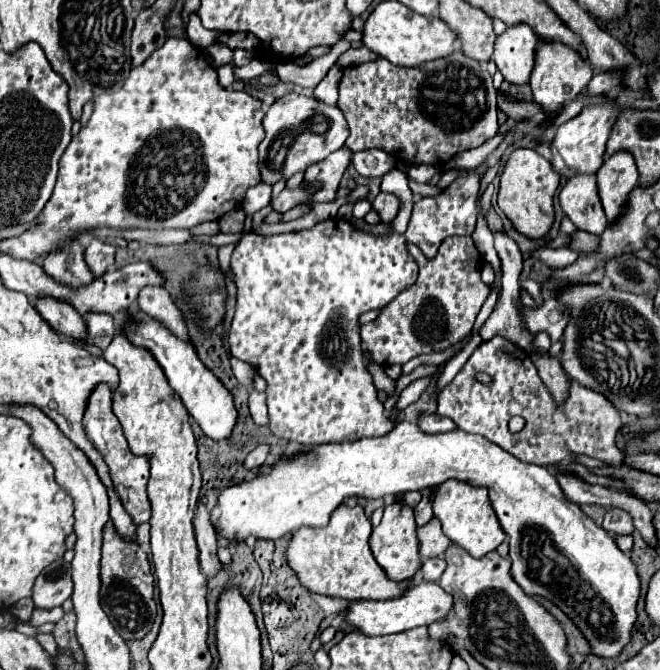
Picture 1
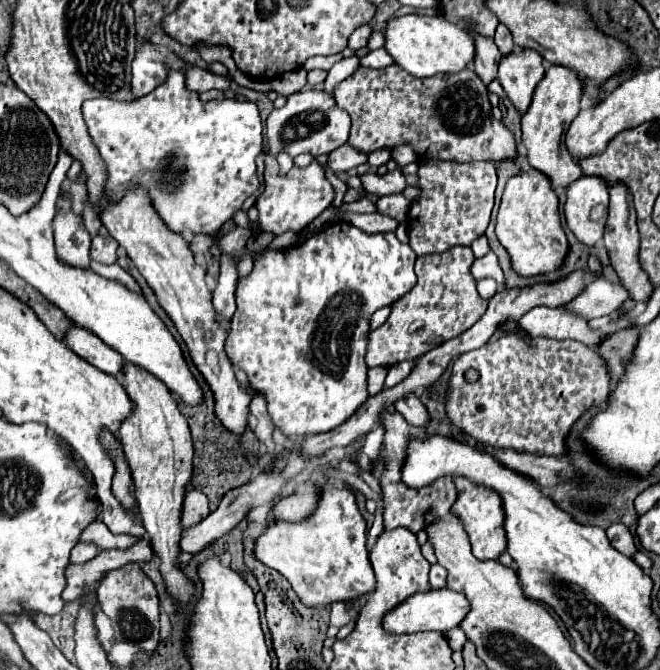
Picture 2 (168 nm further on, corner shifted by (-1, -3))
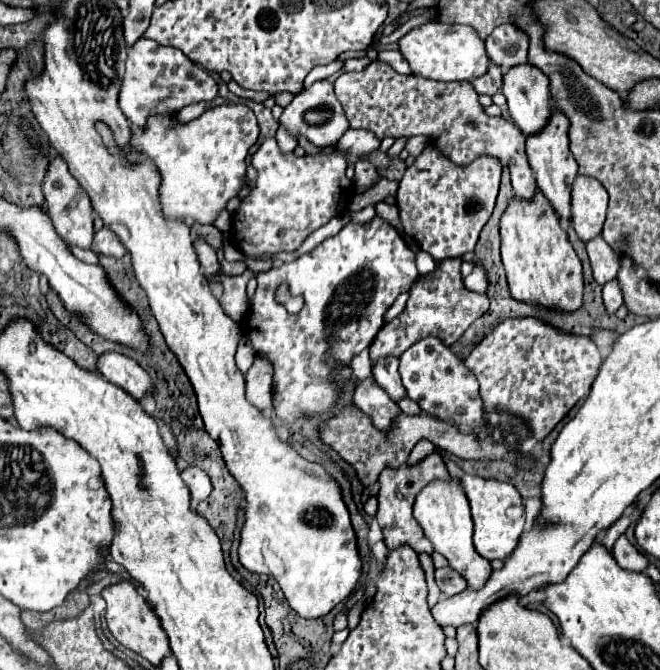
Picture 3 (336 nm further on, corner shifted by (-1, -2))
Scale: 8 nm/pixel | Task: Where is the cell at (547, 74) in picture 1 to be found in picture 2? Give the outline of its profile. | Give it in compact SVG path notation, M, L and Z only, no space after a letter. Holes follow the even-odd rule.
M552 65L546 71L544 79L538 83L528 113L522 117L522 143L526 147L528 163L530 167L538 169L550 179L552 189L566 189L572 181L576 181L582 175L580 165L574 163L572 155L564 145L564 135L574 117L580 113L580 99L582 99L582 81L578 73L568 67Z

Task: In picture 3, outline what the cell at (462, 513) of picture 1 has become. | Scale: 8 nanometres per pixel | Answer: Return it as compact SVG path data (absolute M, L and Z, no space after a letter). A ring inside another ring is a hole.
M446 460L446 468L448 468L450 476L462 484L466 498L470 502L472 520L474 520L474 546L476 546L478 554L484 556L486 560L508 558L514 552L514 548L518 546L518 540L524 532L524 522L526 522L526 514L524 514L524 506L522 506L518 490L508 482L470 476L462 468L458 468L458 464L452 460Z

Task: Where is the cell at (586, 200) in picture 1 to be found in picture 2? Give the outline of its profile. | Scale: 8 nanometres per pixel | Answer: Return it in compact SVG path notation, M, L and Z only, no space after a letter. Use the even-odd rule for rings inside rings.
M582 175L566 189L564 215L576 239L588 247L602 241L608 217L608 187L602 179Z

